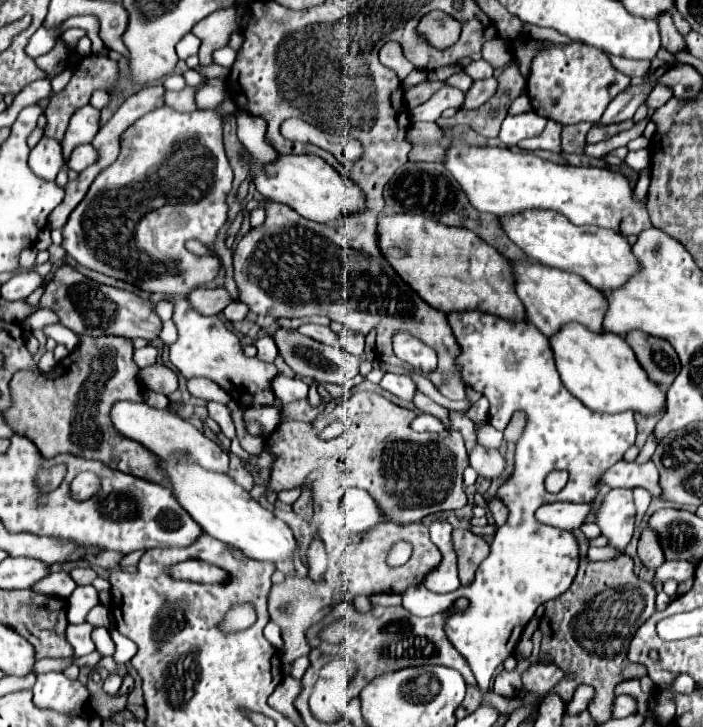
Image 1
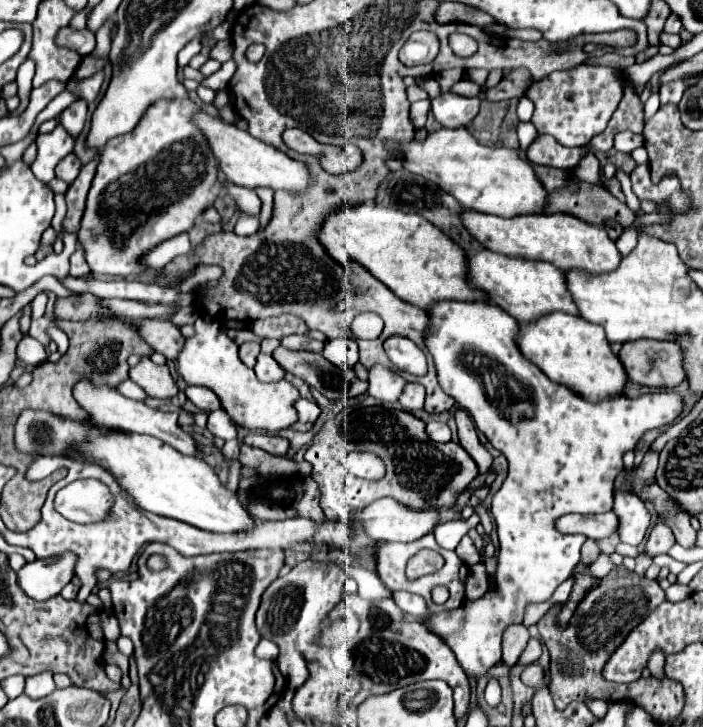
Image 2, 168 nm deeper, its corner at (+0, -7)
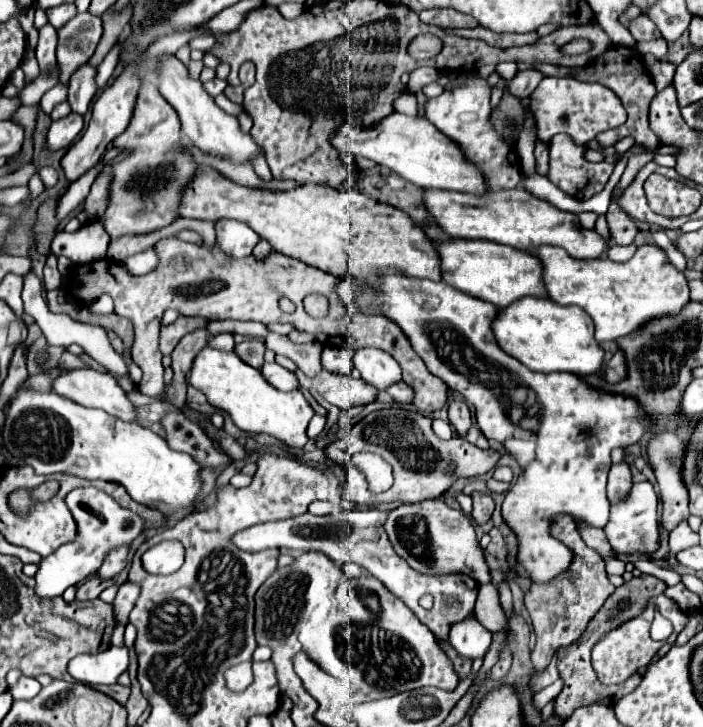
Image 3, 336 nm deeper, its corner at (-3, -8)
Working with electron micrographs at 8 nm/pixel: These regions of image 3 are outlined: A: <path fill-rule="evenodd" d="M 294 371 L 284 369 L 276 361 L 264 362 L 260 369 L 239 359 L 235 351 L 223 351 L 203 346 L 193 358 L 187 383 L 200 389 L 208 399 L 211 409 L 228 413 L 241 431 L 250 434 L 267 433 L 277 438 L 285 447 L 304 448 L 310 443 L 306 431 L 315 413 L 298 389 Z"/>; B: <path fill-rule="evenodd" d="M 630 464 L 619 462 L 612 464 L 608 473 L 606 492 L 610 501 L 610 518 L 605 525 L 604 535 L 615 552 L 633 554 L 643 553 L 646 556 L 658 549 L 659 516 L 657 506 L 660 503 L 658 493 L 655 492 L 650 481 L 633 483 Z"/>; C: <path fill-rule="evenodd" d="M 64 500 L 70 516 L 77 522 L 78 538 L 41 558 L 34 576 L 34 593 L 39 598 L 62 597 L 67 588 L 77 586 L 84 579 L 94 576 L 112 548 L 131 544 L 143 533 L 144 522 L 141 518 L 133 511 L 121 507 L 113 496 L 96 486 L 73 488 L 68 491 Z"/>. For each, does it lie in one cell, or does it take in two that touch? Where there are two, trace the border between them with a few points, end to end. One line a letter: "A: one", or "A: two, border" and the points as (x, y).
A: two, border (260, 369), (262, 376), (280, 390), (286, 391), (297, 388)
B: two, border (634, 483), (624, 501), (616, 502), (610, 506)
C: one

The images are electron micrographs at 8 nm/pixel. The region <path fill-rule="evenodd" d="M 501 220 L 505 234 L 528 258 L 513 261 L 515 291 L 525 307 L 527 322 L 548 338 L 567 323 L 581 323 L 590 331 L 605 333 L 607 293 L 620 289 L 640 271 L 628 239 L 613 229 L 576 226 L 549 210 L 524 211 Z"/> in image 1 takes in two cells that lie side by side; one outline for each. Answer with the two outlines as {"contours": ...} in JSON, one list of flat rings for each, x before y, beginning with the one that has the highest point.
{"contours":[[[529,210,501,218,504,232,529,260,567,273,574,273,605,294,620,289,640,271,626,237,613,229,576,226,564,215,549,210]],[[534,260,513,261,515,291,525,307,527,322,536,326,546,337,556,335,567,323,581,323,593,332,605,333,604,316,608,312,607,294,584,282,574,273,547,267]]]}

